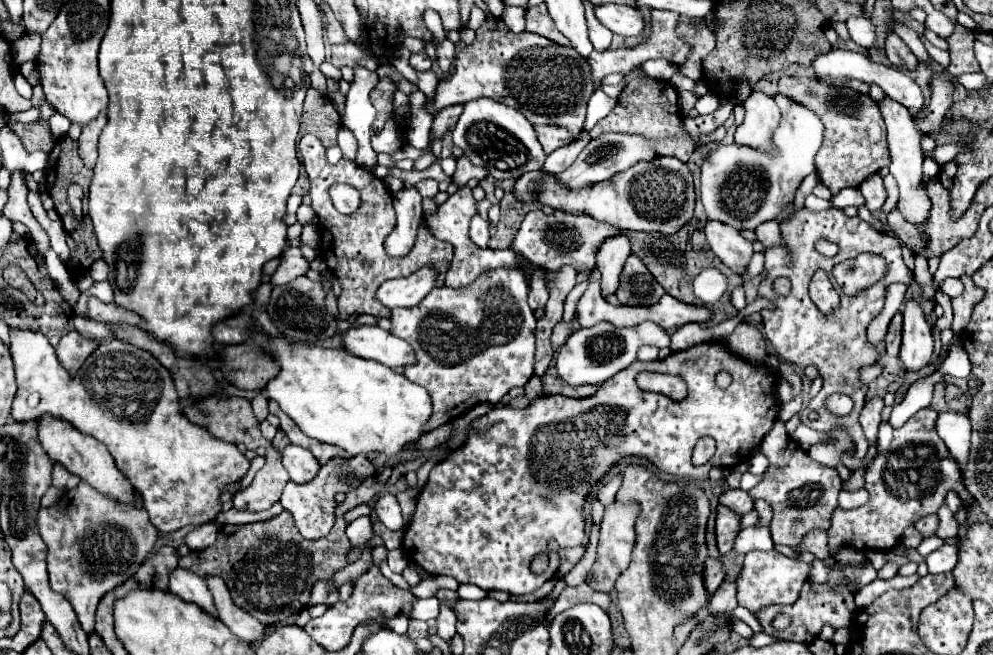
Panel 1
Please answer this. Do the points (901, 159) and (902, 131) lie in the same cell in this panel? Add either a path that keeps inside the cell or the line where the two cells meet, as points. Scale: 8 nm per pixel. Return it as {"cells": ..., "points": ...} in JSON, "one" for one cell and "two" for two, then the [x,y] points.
{"cells":"one","points":[[907,145]]}

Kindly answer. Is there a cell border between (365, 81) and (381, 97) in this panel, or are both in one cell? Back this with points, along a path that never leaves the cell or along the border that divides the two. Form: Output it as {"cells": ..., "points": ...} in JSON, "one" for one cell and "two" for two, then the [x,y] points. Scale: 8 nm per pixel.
{"cells":"two","points":[[374,132],[372,124],[377,116],[377,112],[369,95],[376,87],[379,78]]}

